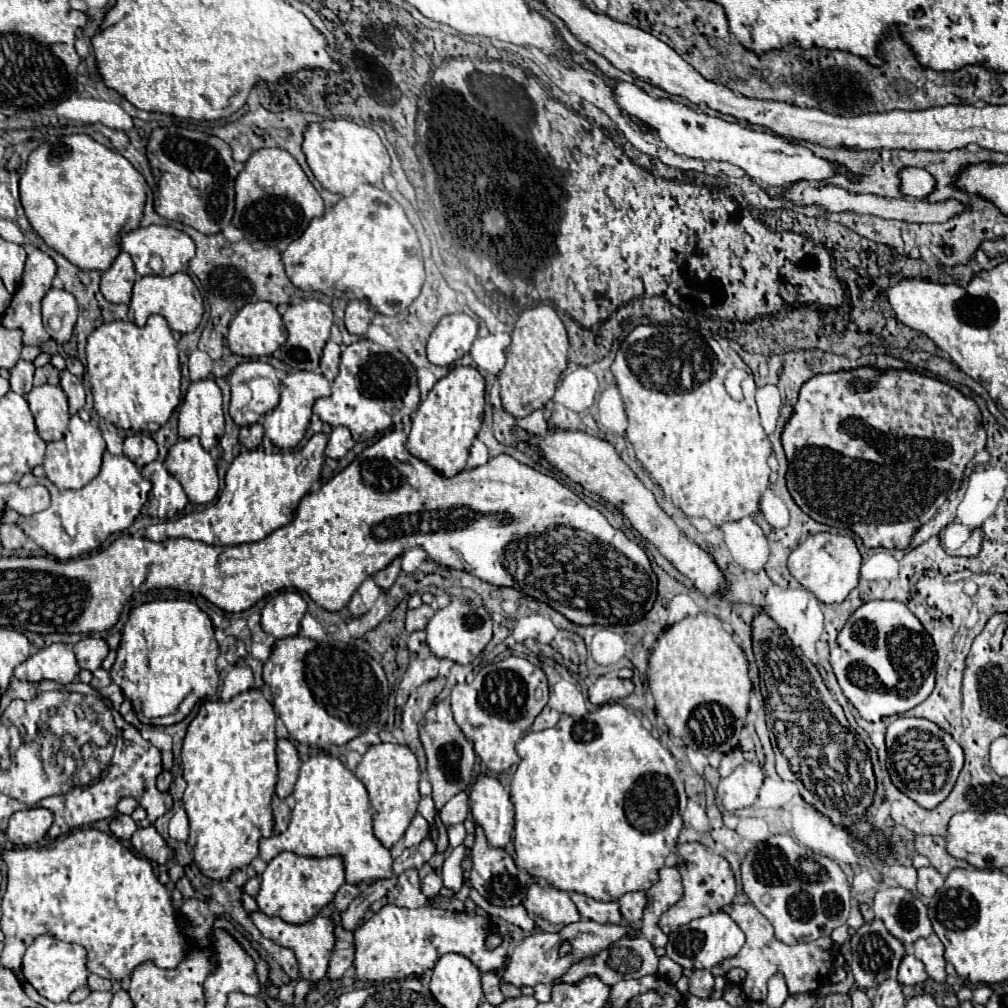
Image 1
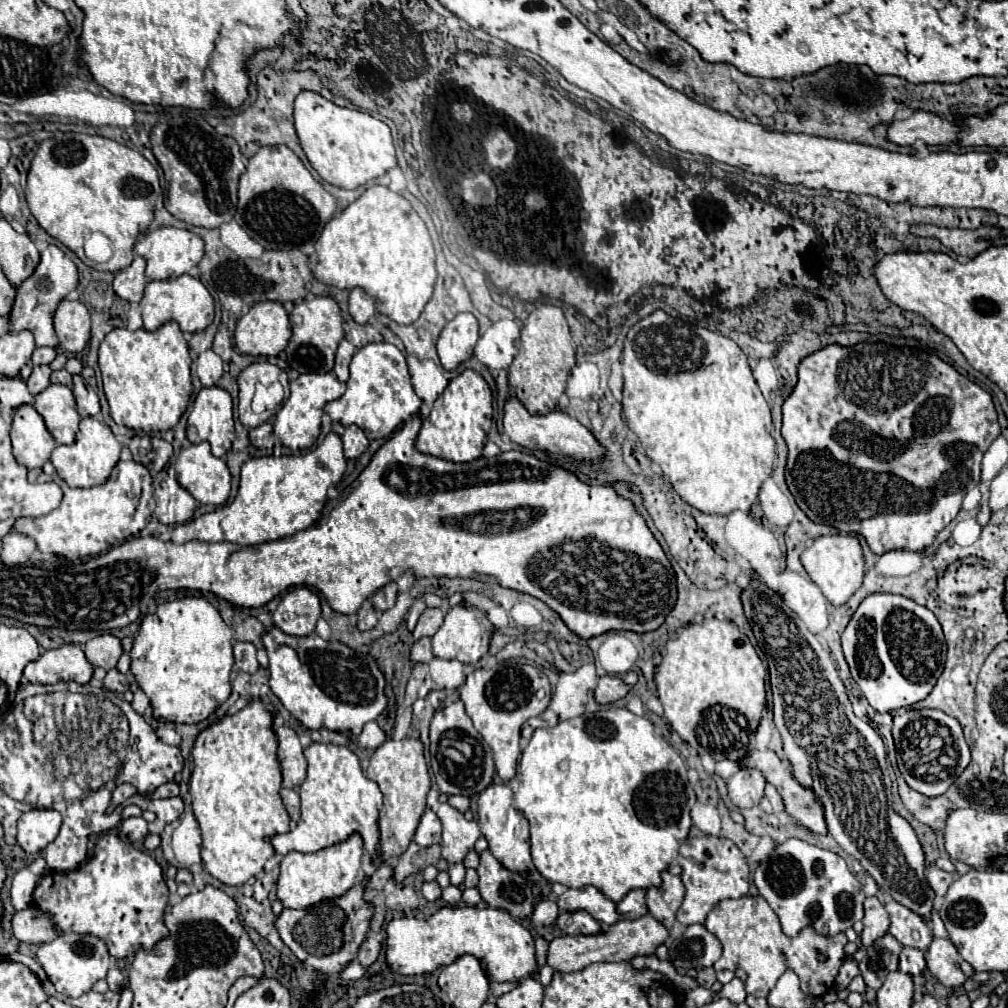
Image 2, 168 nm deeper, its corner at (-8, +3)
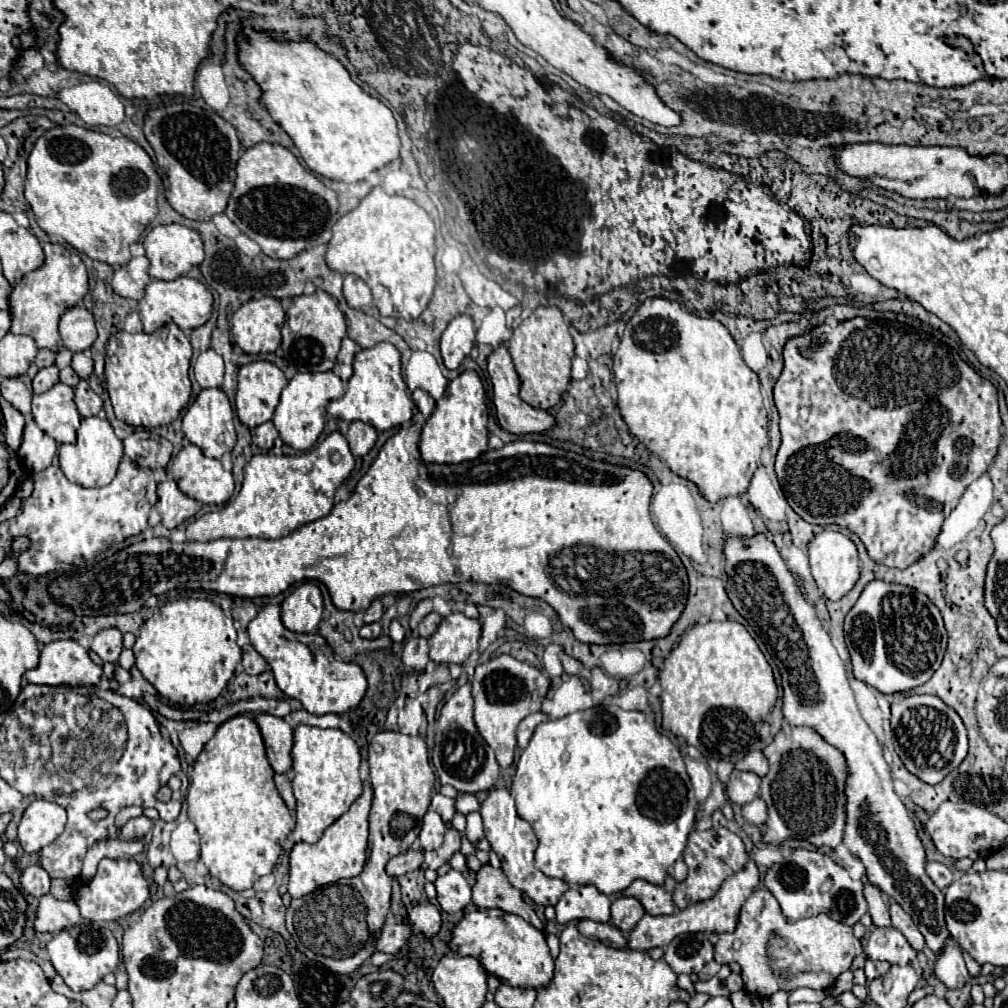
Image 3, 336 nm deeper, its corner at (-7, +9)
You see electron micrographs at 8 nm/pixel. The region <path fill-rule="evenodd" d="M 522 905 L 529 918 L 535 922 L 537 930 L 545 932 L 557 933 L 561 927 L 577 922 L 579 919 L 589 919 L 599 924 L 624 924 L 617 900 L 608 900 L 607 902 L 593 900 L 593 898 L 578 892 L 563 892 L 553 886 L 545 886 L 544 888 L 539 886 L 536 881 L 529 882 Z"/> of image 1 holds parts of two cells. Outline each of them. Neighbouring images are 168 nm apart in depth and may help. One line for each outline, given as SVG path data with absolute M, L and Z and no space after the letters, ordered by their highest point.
M536 881L529 882L525 898L522 902L529 918L535 922L537 930L557 933L561 927L579 921L580 914L574 902L570 898L570 893L563 892L553 886L539 886Z
M578 892L570 893L570 898L574 902L574 906L577 907L580 919L593 920L599 924L624 924L617 900L602 902Z

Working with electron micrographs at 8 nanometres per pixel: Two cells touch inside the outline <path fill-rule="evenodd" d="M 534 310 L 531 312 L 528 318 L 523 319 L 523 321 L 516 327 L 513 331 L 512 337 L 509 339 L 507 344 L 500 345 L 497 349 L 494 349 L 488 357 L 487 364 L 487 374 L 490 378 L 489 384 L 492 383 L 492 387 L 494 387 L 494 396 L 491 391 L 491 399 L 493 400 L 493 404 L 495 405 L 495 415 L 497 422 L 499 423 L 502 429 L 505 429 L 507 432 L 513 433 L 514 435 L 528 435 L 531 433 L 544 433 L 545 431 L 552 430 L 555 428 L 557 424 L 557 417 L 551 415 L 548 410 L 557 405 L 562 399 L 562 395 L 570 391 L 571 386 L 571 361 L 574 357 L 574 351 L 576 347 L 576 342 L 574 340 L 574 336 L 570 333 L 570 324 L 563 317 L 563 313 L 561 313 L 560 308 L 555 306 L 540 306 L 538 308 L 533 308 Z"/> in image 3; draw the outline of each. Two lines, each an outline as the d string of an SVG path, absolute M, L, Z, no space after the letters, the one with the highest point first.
M545 305L533 309L531 315L513 330L507 349L520 376L519 395L522 400L534 409L549 410L562 400L565 392L570 391L571 361L576 342L560 308Z
M507 344L500 345L494 349L488 357L487 374L490 378L489 384L492 383L494 387L494 396L491 391L491 399L495 405L495 415L497 422L502 429L514 435L528 435L531 433L544 433L545 431L552 430L557 424L557 417L551 415L548 410L534 409L532 405L528 405L526 401L522 400L519 395L521 386L520 376L514 368L514 363L511 359L510 352L507 349Z

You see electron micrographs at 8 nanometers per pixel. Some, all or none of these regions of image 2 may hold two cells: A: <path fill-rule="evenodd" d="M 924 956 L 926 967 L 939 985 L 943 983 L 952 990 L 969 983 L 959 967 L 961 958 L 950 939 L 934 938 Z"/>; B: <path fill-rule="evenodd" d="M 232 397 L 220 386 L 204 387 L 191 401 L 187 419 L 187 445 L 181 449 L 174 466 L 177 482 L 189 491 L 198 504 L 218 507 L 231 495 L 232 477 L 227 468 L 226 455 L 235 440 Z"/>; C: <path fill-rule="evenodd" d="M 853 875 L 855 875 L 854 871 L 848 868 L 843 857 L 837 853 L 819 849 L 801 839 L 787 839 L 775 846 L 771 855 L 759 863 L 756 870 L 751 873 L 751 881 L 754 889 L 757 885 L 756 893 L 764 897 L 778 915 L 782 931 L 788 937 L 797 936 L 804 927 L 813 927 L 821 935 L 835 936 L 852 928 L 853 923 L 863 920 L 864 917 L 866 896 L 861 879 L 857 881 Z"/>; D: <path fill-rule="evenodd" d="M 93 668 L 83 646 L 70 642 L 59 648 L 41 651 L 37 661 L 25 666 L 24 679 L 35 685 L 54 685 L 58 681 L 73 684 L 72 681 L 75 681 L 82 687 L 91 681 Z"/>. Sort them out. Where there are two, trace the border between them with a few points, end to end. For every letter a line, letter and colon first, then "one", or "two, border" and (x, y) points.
A: one
B: two, border (189, 444), (206, 441), (209, 445), (209, 450), (215, 456), (224, 459)
C: one
D: one

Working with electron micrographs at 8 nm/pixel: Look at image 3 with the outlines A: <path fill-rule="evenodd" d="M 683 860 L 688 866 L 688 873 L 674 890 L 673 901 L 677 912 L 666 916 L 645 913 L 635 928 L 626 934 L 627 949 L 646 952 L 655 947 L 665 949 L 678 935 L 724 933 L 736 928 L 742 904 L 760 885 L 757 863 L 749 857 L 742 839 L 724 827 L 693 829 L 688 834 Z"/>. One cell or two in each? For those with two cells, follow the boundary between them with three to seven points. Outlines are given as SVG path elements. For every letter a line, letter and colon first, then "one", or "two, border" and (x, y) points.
A: two, border (749, 857), (744, 867), (731, 874), (710, 898), (692, 902), (683, 909), (677, 910)

